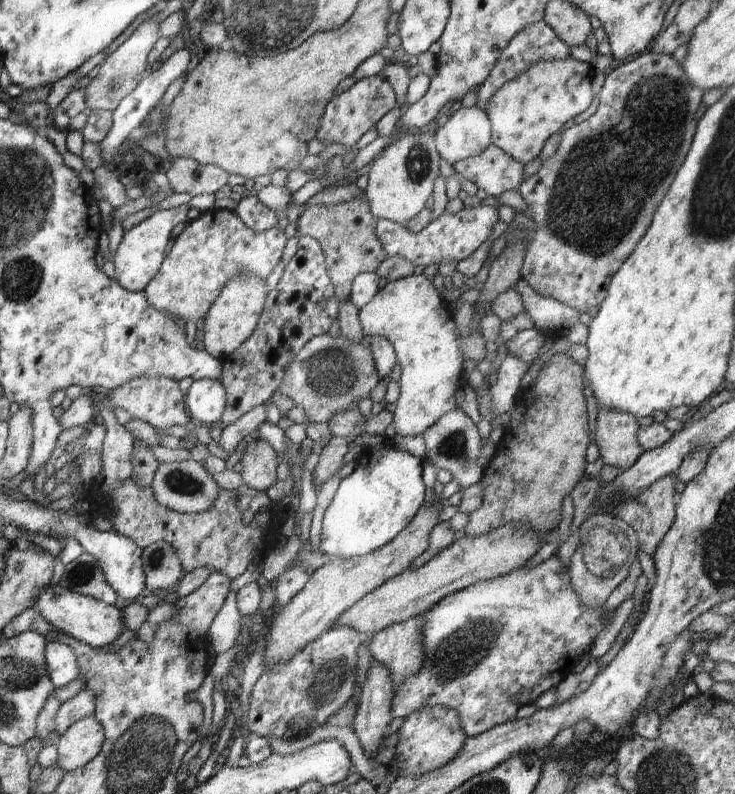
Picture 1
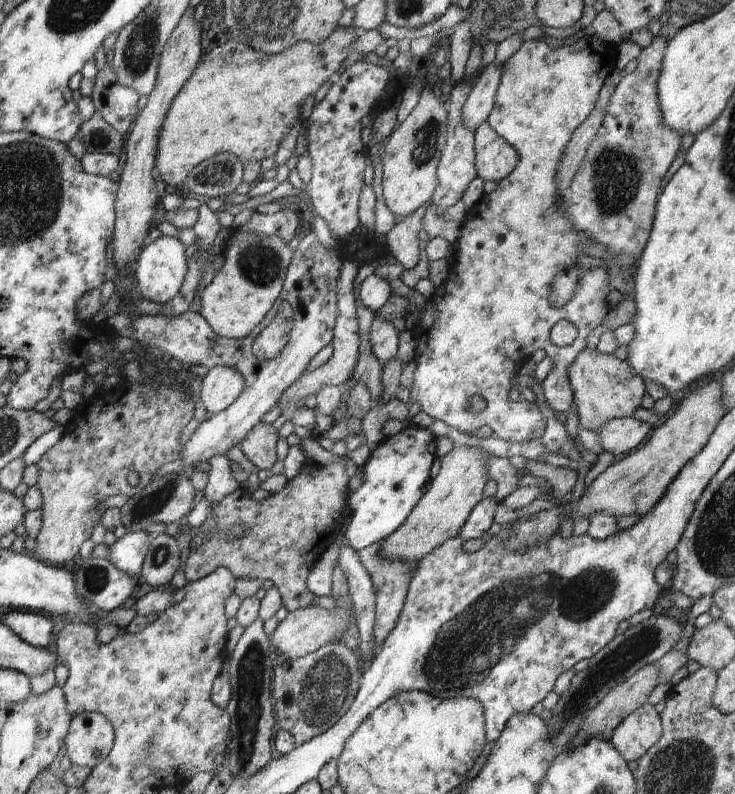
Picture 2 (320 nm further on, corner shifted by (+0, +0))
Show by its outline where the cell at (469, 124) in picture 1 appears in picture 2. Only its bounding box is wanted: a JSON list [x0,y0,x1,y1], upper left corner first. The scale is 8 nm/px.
[463,62,502,134]

